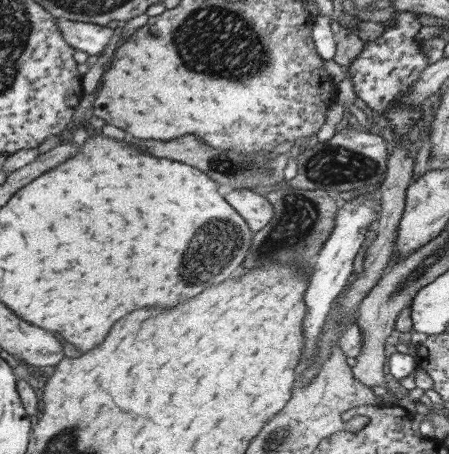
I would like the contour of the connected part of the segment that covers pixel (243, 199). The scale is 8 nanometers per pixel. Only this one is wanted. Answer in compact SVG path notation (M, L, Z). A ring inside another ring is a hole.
M239 188L226 194L225 199L247 222L253 233L262 230L272 220L273 206L264 194L258 194L252 189Z

